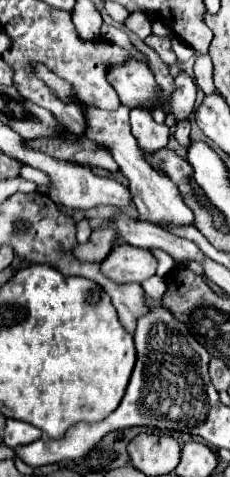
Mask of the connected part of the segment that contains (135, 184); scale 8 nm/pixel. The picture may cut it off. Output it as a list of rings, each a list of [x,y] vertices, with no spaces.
[[[121,105],[117,111],[101,111],[101,109],[89,109],[85,111],[87,117],[87,131],[85,135],[89,135],[89,139],[97,139],[99,143],[105,143],[105,147],[109,147],[113,151],[115,161],[121,167],[121,173],[129,179],[129,191],[133,197],[133,203],[139,211],[139,219],[143,221],[151,221],[155,225],[159,223],[175,223],[175,225],[193,225],[193,213],[189,211],[189,207],[185,207],[177,185],[167,179],[165,175],[161,175],[159,171],[155,171],[153,167],[149,167],[149,163],[145,163],[141,149],[137,145],[137,139],[131,135],[131,127],[129,127],[129,109],[125,105]]]

